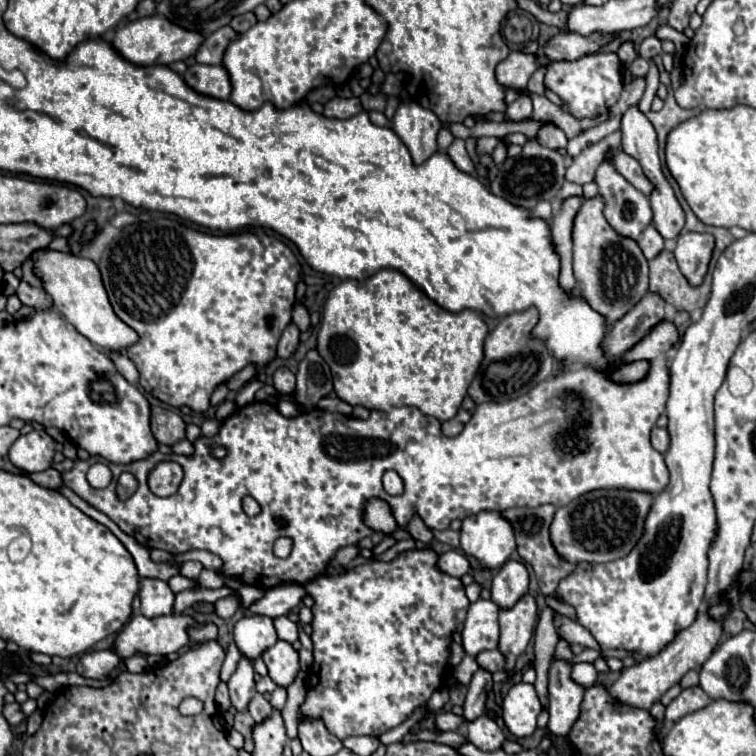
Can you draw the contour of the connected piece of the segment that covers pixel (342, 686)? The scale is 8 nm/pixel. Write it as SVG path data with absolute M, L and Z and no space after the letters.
M414 549L414 551L406 551L396 555L392 561L370 561L366 565L348 569L344 575L320 575L316 579L312 579L310 583L304 585L304 589L312 595L314 599L314 621L312 621L312 643L314 643L314 663L308 671L308 691L306 691L306 699L300 707L300 715L306 717L314 717L314 719L322 719L328 727L328 731L332 731L338 739L344 739L348 735L368 735L368 737L380 737L382 733L398 727L404 719L408 719L416 707L426 705L426 701L430 699L430 695L444 683L444 675L448 675L450 671L450 663L448 663L448 647L452 643L452 633L462 631L462 623L466 619L466 611L470 601L466 599L464 593L464 585L460 579L450 577L442 571L436 569L436 559L438 555L432 549Z

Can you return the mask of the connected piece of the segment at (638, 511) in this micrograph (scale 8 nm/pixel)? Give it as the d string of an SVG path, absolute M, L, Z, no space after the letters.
M592 491L556 509L550 541L556 553L570 563L608 563L626 557L642 535L652 495L638 491Z

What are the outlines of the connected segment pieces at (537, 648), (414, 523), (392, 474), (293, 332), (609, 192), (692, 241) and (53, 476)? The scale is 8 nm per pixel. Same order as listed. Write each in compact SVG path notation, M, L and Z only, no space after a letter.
M544 607L540 613L536 631L534 631L534 655L536 655L534 669L538 675L534 687L536 687L536 693L538 693L542 707L548 705L548 667L550 667L552 651L558 643L558 635L556 635L556 629L552 625L552 617L554 617L554 609Z
M414 517L414 519L408 523L406 529L408 529L408 533L412 535L413 539L418 539L418 541L422 541L422 543L430 543L430 541L434 539L432 529L428 529L428 527L422 523L420 517Z
M394 470L385 472L382 478L382 483L385 491L390 495L394 496L403 493L403 481Z
M290 321L288 327L282 331L280 341L278 341L278 355L280 355L282 359L288 359L288 357L296 351L296 347L298 347L298 337L300 337L300 331L298 331L298 327Z
M604 159L598 169L596 169L596 185L598 185L598 195L604 199L604 217L606 221L624 237L638 239L644 227L652 223L652 209L650 201L644 193L640 193L636 187L632 187L614 167L612 159Z
M684 233L676 237L674 257L688 283L692 285L702 283L708 271L712 249L714 237L710 233Z
M46 469L46 471L42 471L42 473L36 473L36 475L32 475L32 479L34 479L36 483L48 487L48 489L58 489L58 487L62 485L62 479L60 479L58 471L54 471L54 469Z

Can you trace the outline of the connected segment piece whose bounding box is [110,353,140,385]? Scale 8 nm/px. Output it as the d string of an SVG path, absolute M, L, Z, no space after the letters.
M110 353L110 357L112 357L112 361L114 361L114 365L116 365L116 369L130 381L130 383L138 383L138 369L134 367L134 363L126 357L126 353Z

